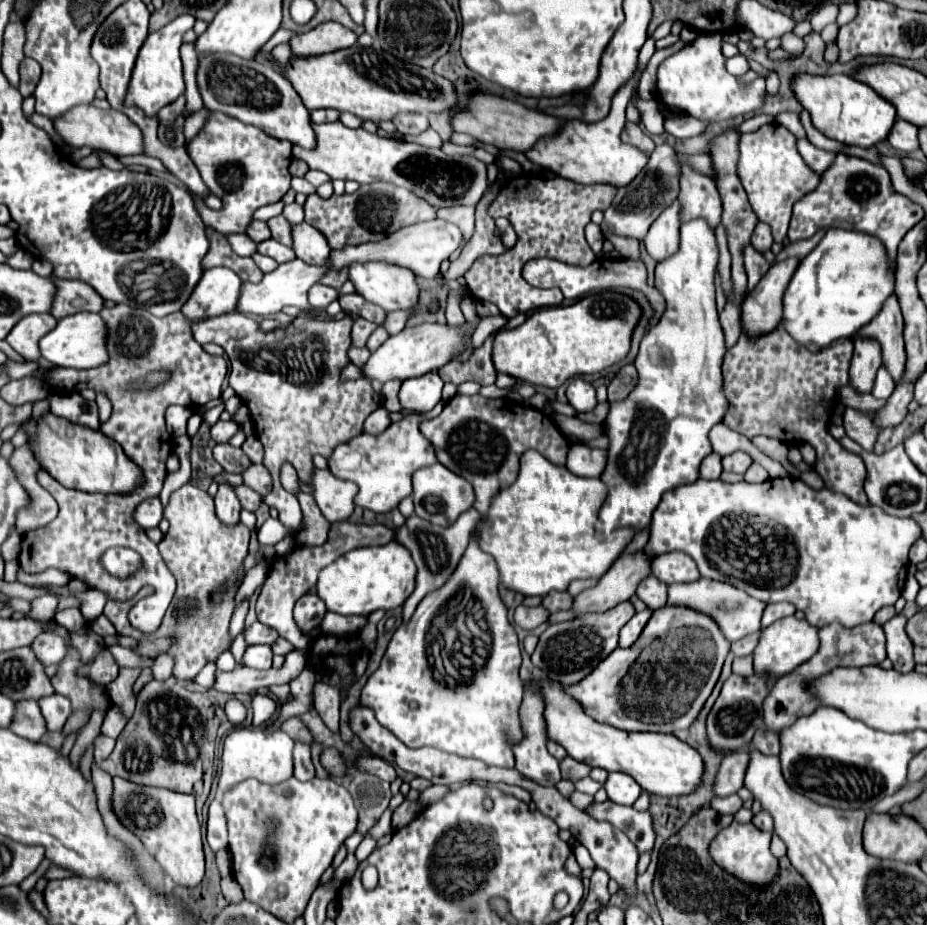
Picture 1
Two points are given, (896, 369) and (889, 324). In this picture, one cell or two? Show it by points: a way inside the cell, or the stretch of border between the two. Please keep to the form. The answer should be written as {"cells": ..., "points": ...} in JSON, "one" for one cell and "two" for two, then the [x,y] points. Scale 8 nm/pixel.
{"cells":"one","points":[[889,347]]}

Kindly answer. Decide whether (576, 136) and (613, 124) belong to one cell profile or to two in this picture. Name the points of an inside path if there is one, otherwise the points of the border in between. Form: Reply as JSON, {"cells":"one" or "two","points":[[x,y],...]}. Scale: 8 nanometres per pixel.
{"cells":"one","points":[[586,146],[599,127]]}

